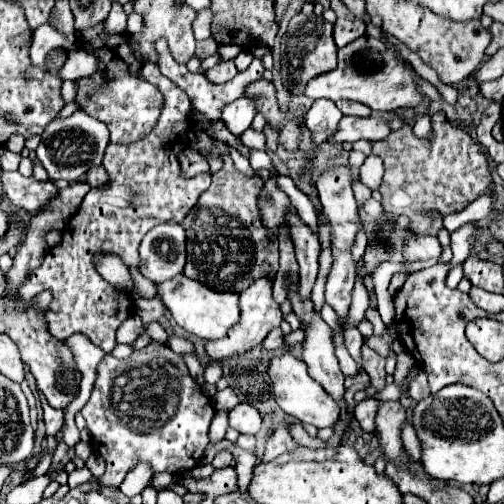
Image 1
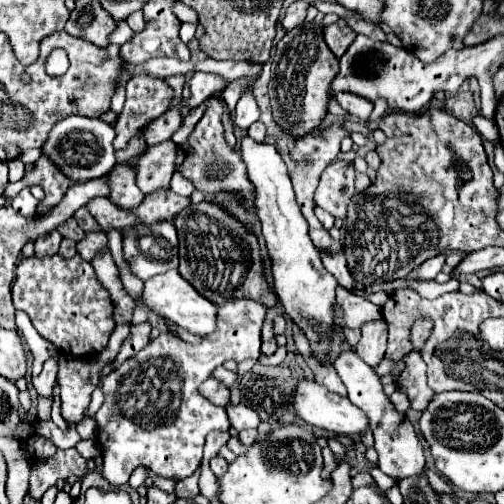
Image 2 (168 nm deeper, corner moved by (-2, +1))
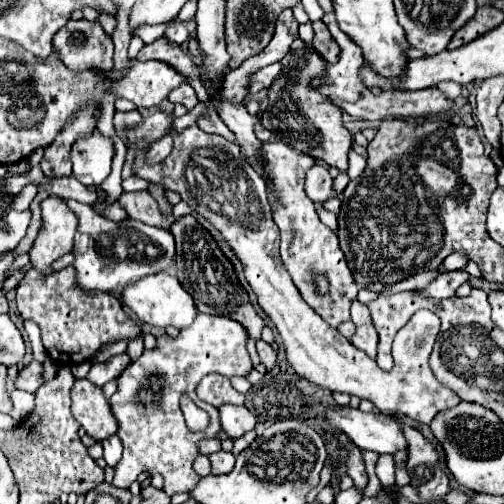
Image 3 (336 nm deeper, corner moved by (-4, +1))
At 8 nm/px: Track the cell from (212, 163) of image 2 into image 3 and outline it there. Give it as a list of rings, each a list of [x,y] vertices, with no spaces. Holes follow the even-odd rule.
[[[148,115],[144,121],[126,131],[128,147],[146,139],[144,147],[134,153],[132,175],[176,191],[182,201],[186,201],[198,215],[202,215],[214,229],[222,233],[224,241],[242,263],[246,283],[256,293],[258,305],[278,331],[290,367],[300,377],[330,391],[368,399],[378,411],[396,413],[400,417],[408,415],[422,425],[430,425],[438,413],[452,409],[462,401],[452,389],[444,387],[434,377],[428,365],[428,357],[440,331],[440,319],[432,311],[420,309],[398,331],[394,337],[394,367],[390,371],[382,371],[376,361],[368,359],[366,353],[356,349],[346,337],[320,319],[308,307],[308,303],[304,303],[296,285],[292,285],[288,271],[284,265],[280,265],[280,235],[272,221],[270,203],[266,199],[266,181],[252,169],[250,163],[244,161],[236,145],[204,133],[196,125],[190,125],[180,133],[182,137],[174,139],[172,153],[162,163],[146,163],[148,147],[158,141],[160,135],[168,135],[172,131],[170,127],[172,119],[168,115]]]

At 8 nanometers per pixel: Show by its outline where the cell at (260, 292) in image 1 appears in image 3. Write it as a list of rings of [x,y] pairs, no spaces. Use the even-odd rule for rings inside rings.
[[[198,315],[196,321],[190,327],[184,327],[178,337],[160,335],[156,349],[144,351],[138,361],[134,361],[132,365],[128,365],[122,371],[122,375],[118,377],[118,391],[110,397],[112,411],[114,411],[118,425],[120,425],[118,437],[124,443],[124,455],[122,455],[120,463],[116,465],[116,475],[112,481],[114,487],[128,489],[130,483],[134,483],[138,479],[138,475],[144,471],[150,475],[156,475],[156,473],[162,475],[164,491],[168,497],[172,497],[174,493],[184,493],[184,491],[192,489],[192,485],[196,485],[196,481],[200,477],[194,473],[192,463],[198,457],[198,441],[204,437],[214,437],[220,431],[220,423],[218,423],[216,409],[208,403],[200,403],[194,389],[200,383],[200,379],[208,373],[218,373],[228,378],[248,375],[252,371],[252,361],[246,351],[246,341],[248,341],[248,335],[244,333],[242,325],[236,325],[236,321],[226,319],[226,317],[218,317],[218,315]],[[182,393],[188,393],[190,399],[210,415],[210,423],[204,431],[194,433],[186,427],[184,415],[178,405],[178,399]]]

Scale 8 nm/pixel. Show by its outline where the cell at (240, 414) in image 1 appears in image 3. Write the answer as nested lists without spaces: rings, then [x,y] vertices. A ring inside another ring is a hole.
[[[220,405],[218,413],[220,413],[220,427],[230,439],[242,437],[256,425],[256,417],[244,405]]]

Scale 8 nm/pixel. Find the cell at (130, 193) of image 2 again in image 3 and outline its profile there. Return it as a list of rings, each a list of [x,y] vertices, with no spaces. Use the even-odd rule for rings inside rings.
[[[122,193],[120,195],[120,203],[126,207],[130,219],[142,221],[146,225],[152,227],[160,227],[160,229],[170,229],[174,223],[172,215],[162,215],[156,199],[148,193]]]

